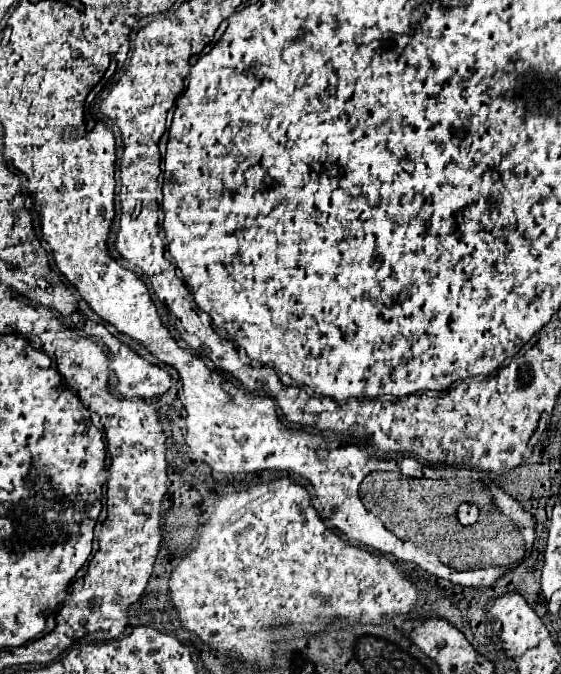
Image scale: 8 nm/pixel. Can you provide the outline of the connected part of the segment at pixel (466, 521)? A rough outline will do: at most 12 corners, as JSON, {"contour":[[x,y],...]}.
{"contour":[[462,503],[457,510],[461,525],[473,525],[479,517],[479,507]]}

